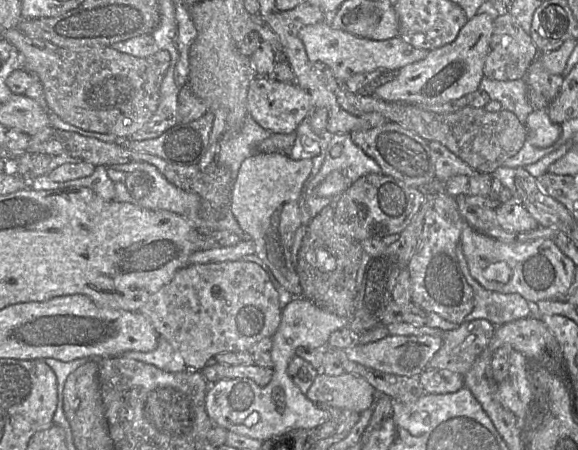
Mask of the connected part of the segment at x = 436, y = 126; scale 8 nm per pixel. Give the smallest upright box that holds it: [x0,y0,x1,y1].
[337,84,527,175]

